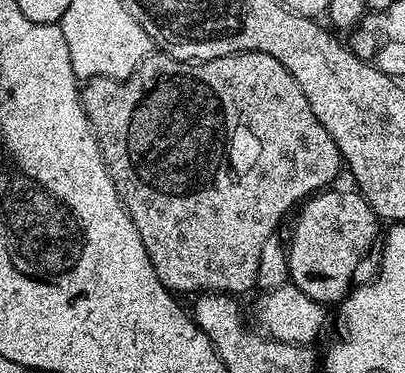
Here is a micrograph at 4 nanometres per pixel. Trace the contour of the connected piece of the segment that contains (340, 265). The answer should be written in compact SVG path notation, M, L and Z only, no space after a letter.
M326 188L300 203L296 211L297 223L293 226L293 235L287 238L287 253L289 255L289 282L299 287L311 300L322 304L340 303L348 295L354 285L353 277L365 258L365 253L373 246L377 238L379 219L373 213L367 200L356 189L337 190Z

